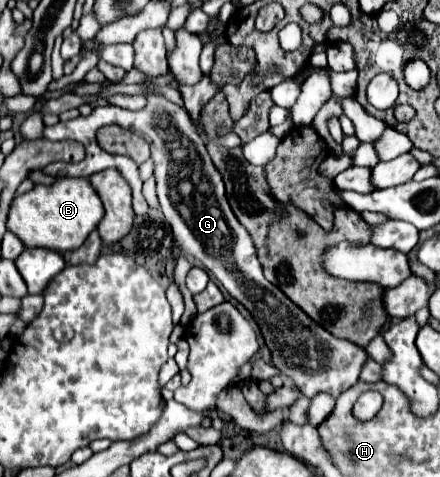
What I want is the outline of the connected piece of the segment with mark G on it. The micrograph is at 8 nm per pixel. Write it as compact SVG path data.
M144 81L144 87L148 103L140 111L98 105L92 109L88 117L60 121L58 125L48 127L46 135L50 141L80 141L86 149L86 157L78 163L56 161L46 165L42 171L54 177L90 177L92 173L114 167L132 187L134 213L146 215L148 203L142 195L138 165L130 157L106 153L96 141L96 131L112 123L138 133L140 139L150 143L152 161L156 169L154 177L158 183L158 199L162 205L162 213L170 223L174 237L178 239L180 249L184 253L194 255L222 283L222 287L250 311L250 315L262 331L264 343L272 353L272 365L280 371L280 375L290 377L306 397L314 397L320 391L328 391L332 397L338 397L342 391L346 391L358 381L358 375L364 363L368 361L366 349L350 343L348 339L338 339L332 333L328 333L302 309L298 309L298 305L294 305L276 285L266 281L254 251L254 243L228 205L222 175L212 165L206 145L198 135L198 129L190 113L184 107L168 101L164 95L156 93L156 85L152 81Z

